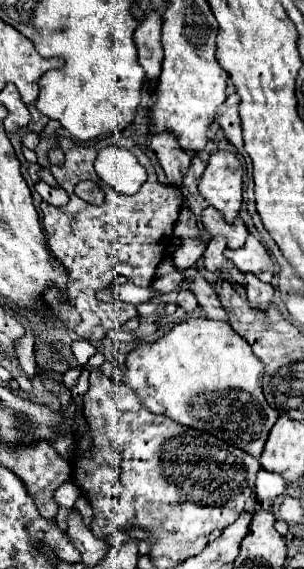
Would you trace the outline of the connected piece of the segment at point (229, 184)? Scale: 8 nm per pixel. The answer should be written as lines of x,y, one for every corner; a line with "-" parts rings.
225,150
213,152
199,182
199,194
215,206
227,222
233,222
241,210
241,192
243,168
237,156

